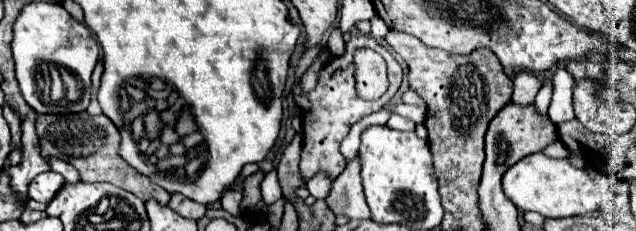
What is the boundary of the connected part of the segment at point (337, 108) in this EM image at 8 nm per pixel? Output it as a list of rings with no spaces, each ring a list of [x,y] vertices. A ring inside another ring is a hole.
[[[354,35],[346,43],[346,55],[332,57],[324,65],[324,69],[320,71],[320,77],[318,77],[318,85],[316,85],[316,89],[312,93],[304,95],[304,93],[300,93],[298,85],[294,87],[294,99],[302,109],[302,125],[304,125],[304,133],[302,133],[304,135],[304,147],[302,147],[302,159],[300,159],[300,175],[302,175],[304,183],[308,183],[316,173],[326,173],[330,179],[334,179],[334,177],[338,177],[338,173],[342,173],[342,169],[346,167],[346,161],[344,161],[344,157],[340,153],[340,141],[348,135],[350,127],[356,121],[360,121],[362,117],[382,109],[394,97],[400,83],[402,83],[402,67],[392,57],[392,53],[388,49],[384,49],[370,35]],[[360,47],[370,47],[370,49],[378,51],[384,57],[386,65],[388,65],[390,87],[376,101],[364,101],[364,99],[358,97],[356,92],[354,51],[360,49]]]

